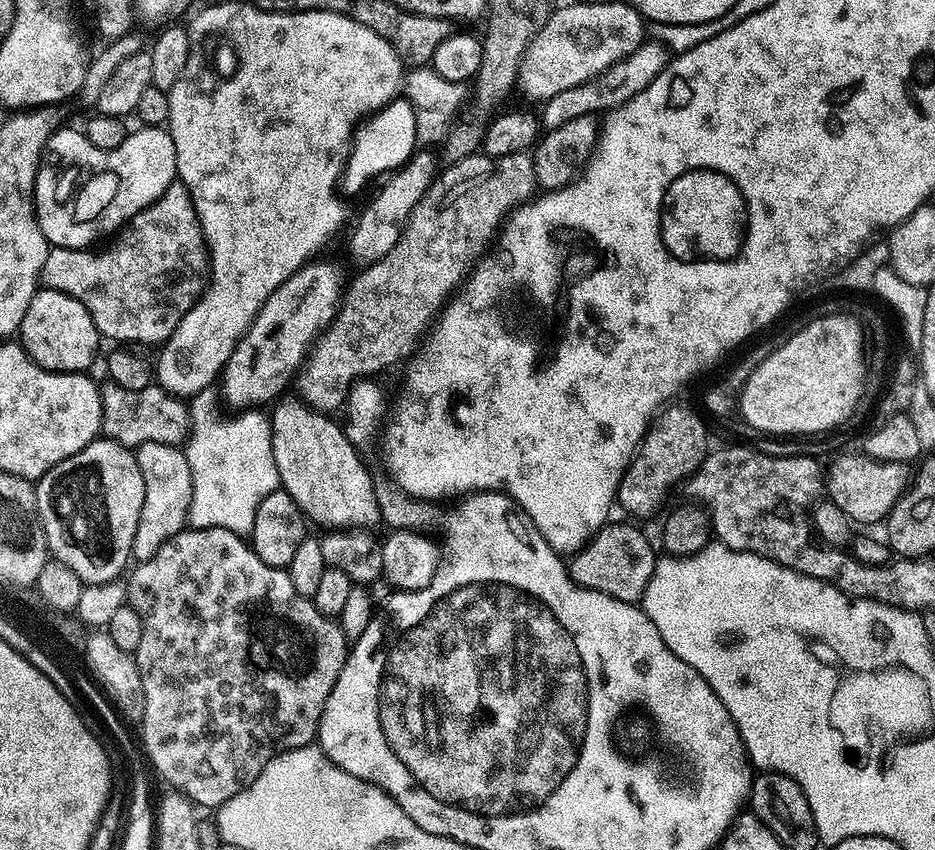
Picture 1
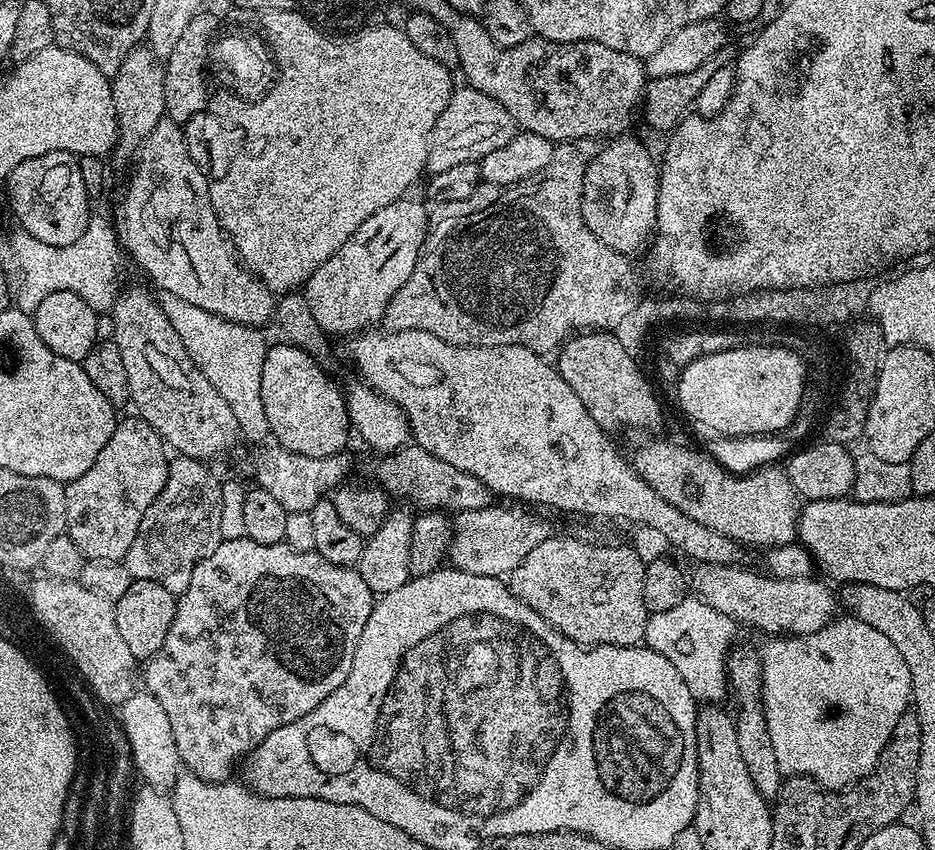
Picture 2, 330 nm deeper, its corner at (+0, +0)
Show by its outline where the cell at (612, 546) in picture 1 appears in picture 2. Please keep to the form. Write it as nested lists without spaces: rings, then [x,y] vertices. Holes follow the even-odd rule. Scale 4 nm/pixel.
[[[553,534],[539,546],[534,546],[520,565],[510,573],[512,593],[530,606],[552,628],[557,628],[564,636],[583,644],[613,644],[630,648],[639,645],[644,638],[649,610],[642,598],[642,578],[645,557],[640,557],[632,548],[624,544],[587,544],[572,536]]]

